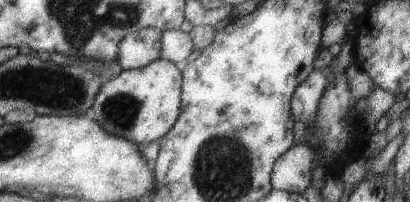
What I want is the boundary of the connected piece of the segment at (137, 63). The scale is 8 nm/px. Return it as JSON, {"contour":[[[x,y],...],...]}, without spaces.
{"contour":[[[151,27],[127,35],[119,43],[118,64],[123,70],[141,69],[161,58],[161,35],[161,30]]]}

